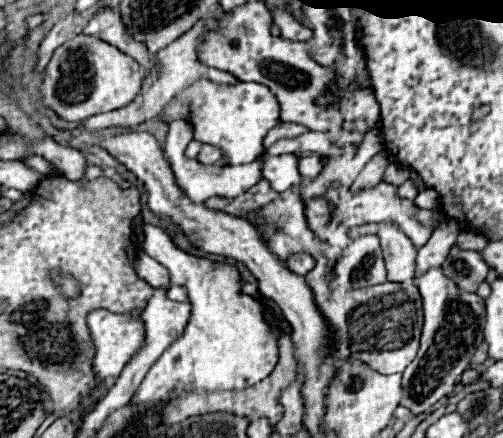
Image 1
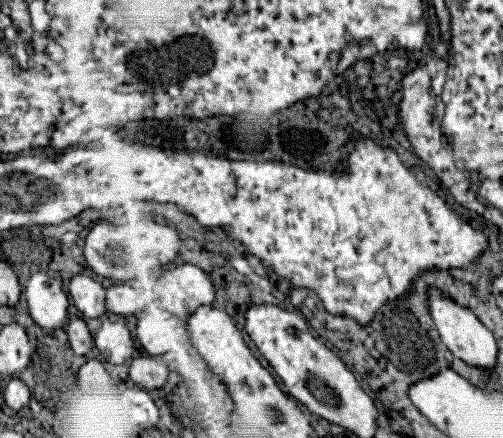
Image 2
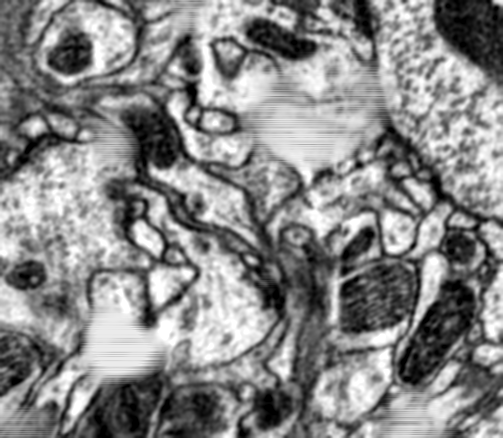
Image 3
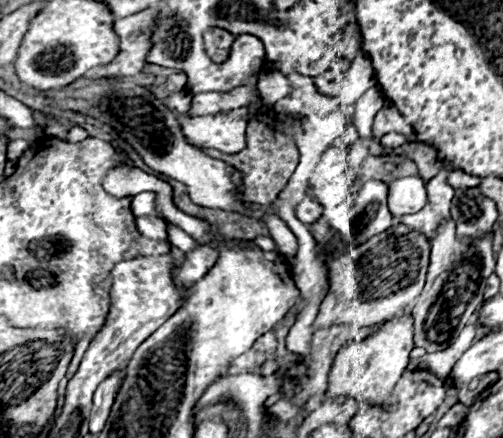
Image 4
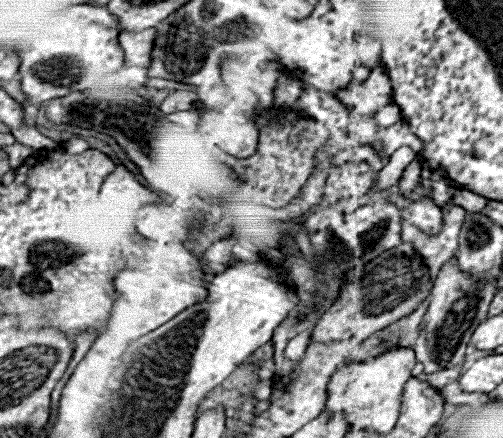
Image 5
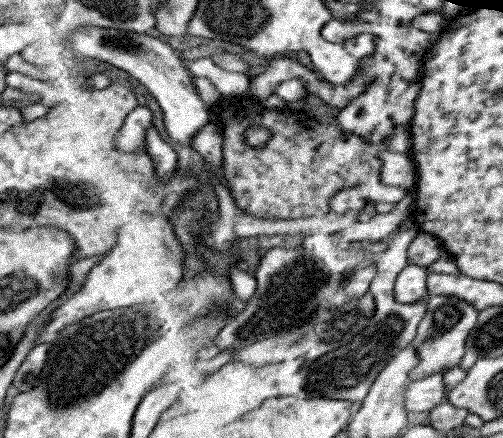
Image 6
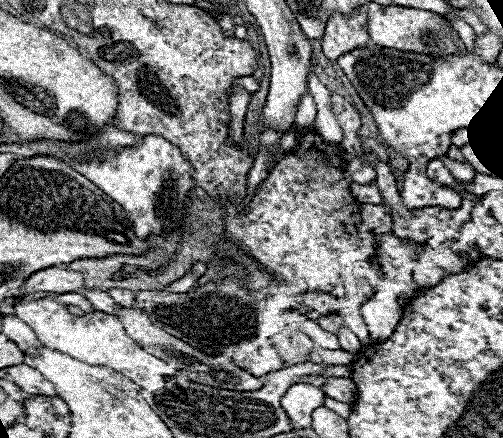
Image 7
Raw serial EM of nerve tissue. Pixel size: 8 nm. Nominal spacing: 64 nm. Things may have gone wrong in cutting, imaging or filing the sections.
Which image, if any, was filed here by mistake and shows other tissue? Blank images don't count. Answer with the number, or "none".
2

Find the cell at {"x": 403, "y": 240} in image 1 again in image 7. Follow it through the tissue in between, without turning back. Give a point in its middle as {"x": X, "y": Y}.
{"x": 298, "y": 402}

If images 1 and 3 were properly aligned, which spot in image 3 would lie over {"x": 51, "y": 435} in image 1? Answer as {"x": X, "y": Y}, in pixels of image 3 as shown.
{"x": 43, "y": 398}

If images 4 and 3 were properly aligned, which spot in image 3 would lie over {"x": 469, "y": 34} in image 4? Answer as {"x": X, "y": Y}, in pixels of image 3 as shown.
{"x": 481, "y": 78}

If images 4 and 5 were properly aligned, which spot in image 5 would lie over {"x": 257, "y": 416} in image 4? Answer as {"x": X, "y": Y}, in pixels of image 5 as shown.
{"x": 252, "y": 422}

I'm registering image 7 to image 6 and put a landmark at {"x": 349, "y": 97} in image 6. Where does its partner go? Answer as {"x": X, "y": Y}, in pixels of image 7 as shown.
{"x": 401, "y": 228}

